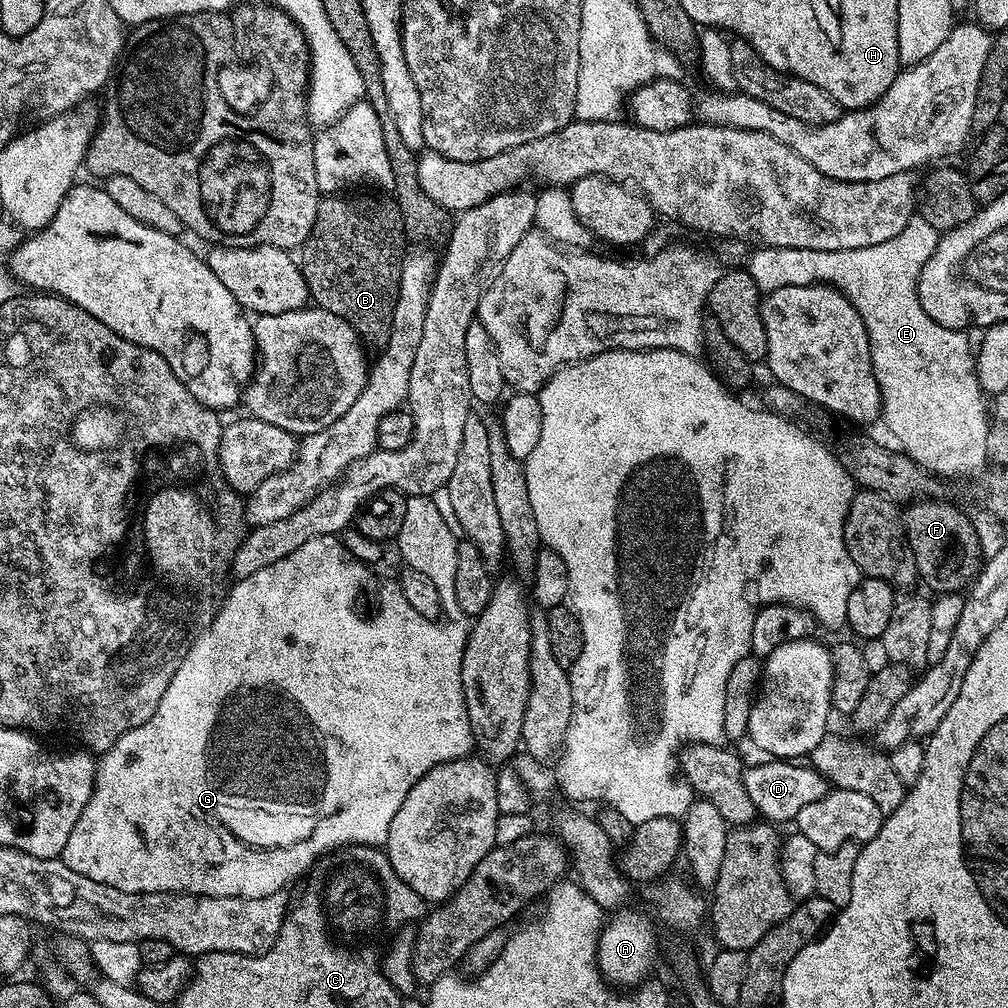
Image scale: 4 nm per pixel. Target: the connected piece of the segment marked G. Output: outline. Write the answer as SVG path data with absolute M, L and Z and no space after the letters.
M315 536L310 542L302 542L302 546L298 546L298 550L294 550L286 558L278 558L278 562L274 562L270 566L262 566L262 570L258 570L258 574L236 580L233 583L233 588L231 585L227 589L212 624L200 633L190 646L186 658L182 658L174 678L170 678L170 686L166 686L166 694L162 694L162 702L158 702L158 710L154 710L154 714L146 722L142 722L142 726L122 734L122 738L118 738L118 742L114 742L114 746L110 746L110 750L99 757L96 766L96 785L90 794L90 802L86 802L86 810L82 810L82 818L78 818L78 822L74 822L74 830L70 830L70 838L66 838L62 857L64 864L70 866L70 870L74 870L86 878L94 878L94 882L109 884L118 890L127 892L183 892L193 896L266 898L270 894L287 889L289 887L287 884L295 876L303 877L325 852L330 852L333 848L339 848L345 844L387 845L390 822L394 822L394 814L398 814L398 806L402 806L402 802L406 802L406 794L410 794L412 787L434 766L438 766L445 760L458 760L467 757L471 753L468 751L472 748L474 733L462 694L462 654L468 641L470 624L467 619L463 620L461 624L451 624L447 619L437 622L435 619L422 615L410 606L410 602L406 602L402 590L395 583L379 589L382 598L379 614L374 614L368 622L362 622L353 613L351 604L355 588L369 587L368 571L370 571L369 565L356 559L336 536Z

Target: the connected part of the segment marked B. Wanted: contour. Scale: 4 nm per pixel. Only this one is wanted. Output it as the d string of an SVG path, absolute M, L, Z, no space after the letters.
M328 194L318 206L312 233L299 249L298 263L300 272L306 278L311 303L345 320L365 345L383 346L390 338L390 318L394 318L394 302L400 285L400 264L406 251L404 239L404 219L395 199L356 196L351 200L348 194Z

